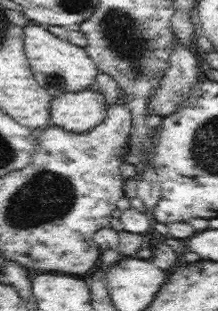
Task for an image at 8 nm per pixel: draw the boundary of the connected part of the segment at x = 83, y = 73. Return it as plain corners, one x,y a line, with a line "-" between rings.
31,24
25,27
24,51
37,82
47,89
52,97
61,93
89,89
99,74
97,65
86,53
84,47
71,44
68,40
55,36
45,26
39,24

